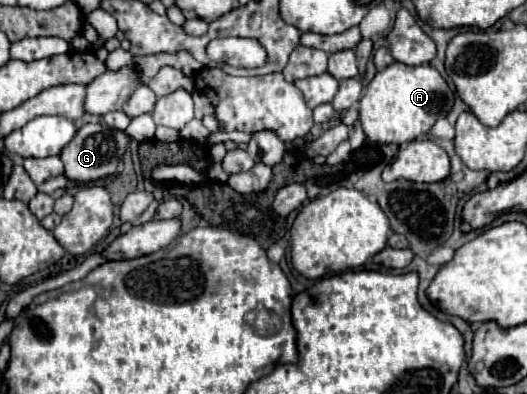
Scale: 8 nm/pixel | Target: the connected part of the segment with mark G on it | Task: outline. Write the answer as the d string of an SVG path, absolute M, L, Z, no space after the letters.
M86 123L82 129L78 129L76 137L60 153L60 157L66 165L64 175L68 179L80 181L80 183L88 183L88 181L96 181L106 175L112 175L116 171L116 165L122 159L124 151L128 149L128 143L130 143L130 137L124 131L106 127L106 123Z

